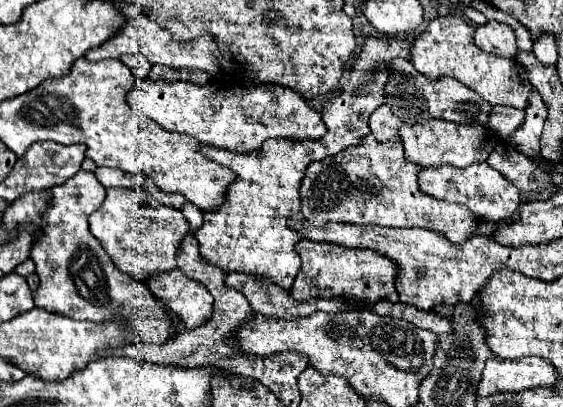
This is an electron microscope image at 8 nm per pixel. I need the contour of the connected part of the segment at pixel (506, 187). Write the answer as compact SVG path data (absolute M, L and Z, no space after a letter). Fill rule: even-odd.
M487 162L473 164L463 170L455 166L423 168L419 170L419 190L423 190L423 194L429 194L437 200L463 204L475 214L479 222L491 222L491 224L509 222L517 212L515 200L519 200L519 190L515 190L515 186L511 186L511 182L507 182L497 170L487 166Z

